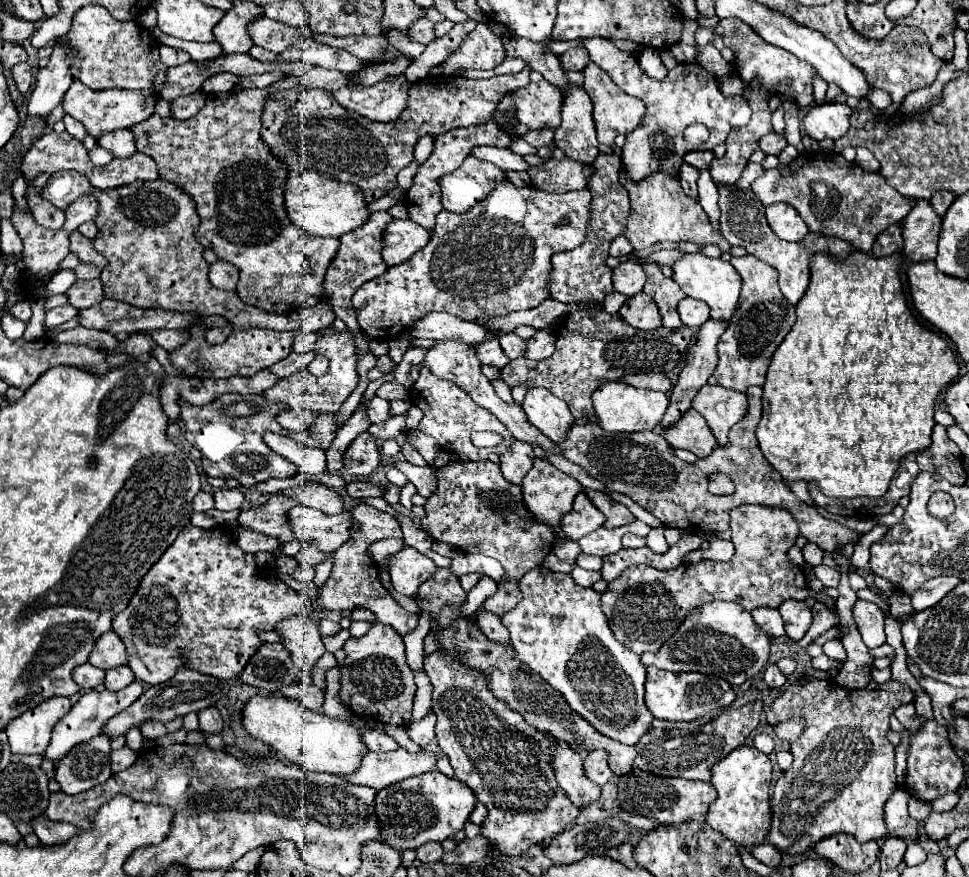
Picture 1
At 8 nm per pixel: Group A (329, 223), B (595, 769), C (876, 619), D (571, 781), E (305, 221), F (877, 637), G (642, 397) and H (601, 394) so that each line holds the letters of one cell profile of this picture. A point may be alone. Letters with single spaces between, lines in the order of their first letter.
A E
B
C F
D
G H

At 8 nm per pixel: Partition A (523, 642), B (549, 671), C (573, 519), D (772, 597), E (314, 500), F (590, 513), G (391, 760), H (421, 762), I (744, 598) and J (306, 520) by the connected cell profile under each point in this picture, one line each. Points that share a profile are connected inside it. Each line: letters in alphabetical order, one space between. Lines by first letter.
A B
C F
D I
E
G H
J

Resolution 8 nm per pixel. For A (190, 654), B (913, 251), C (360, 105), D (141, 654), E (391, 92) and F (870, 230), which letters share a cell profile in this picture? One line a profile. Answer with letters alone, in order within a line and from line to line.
A D
B
C E
F

